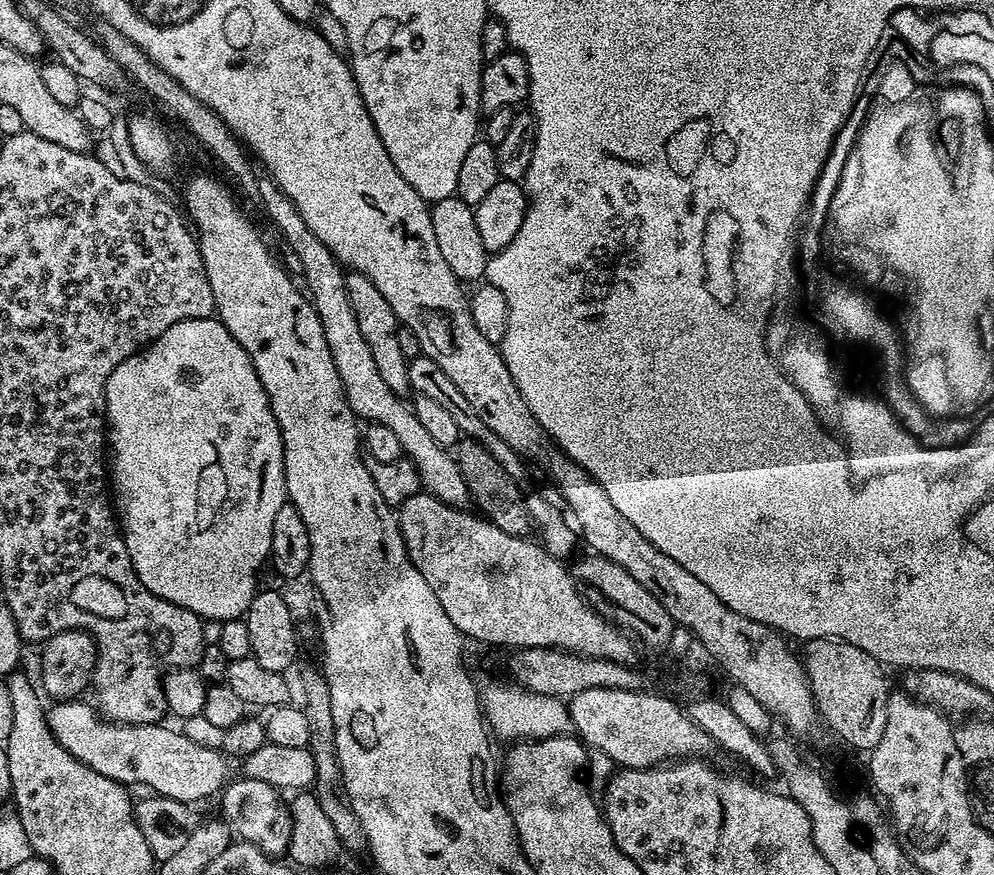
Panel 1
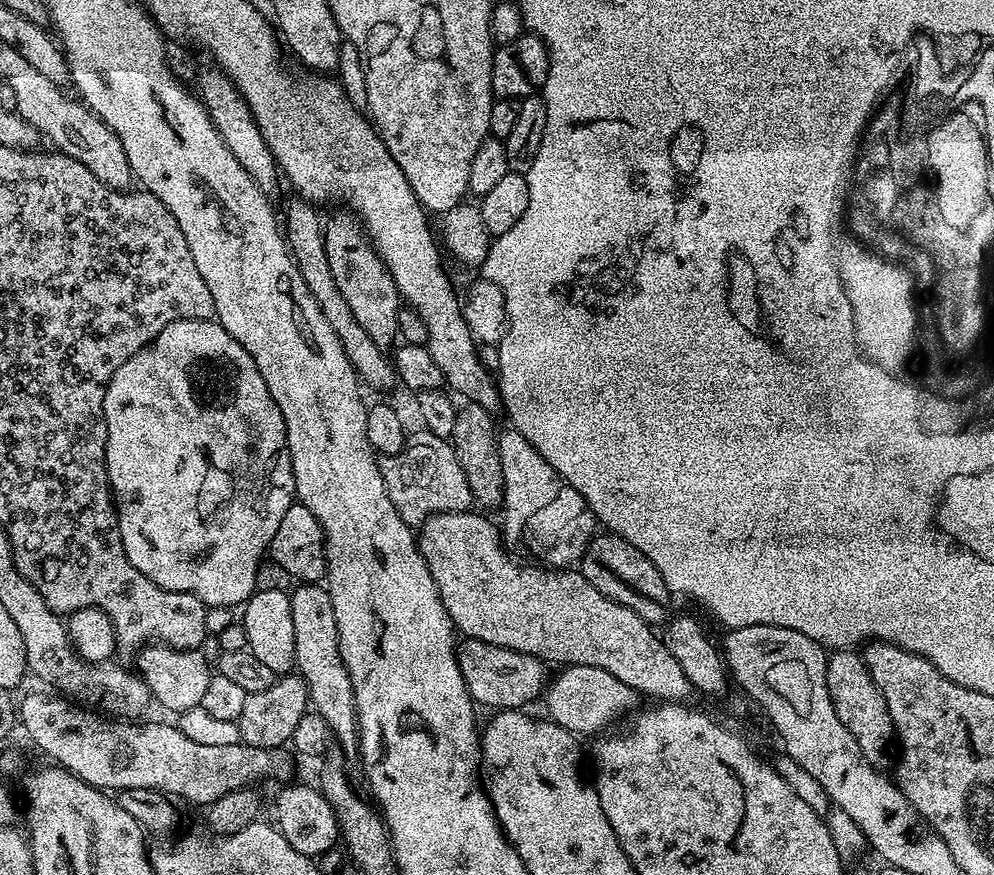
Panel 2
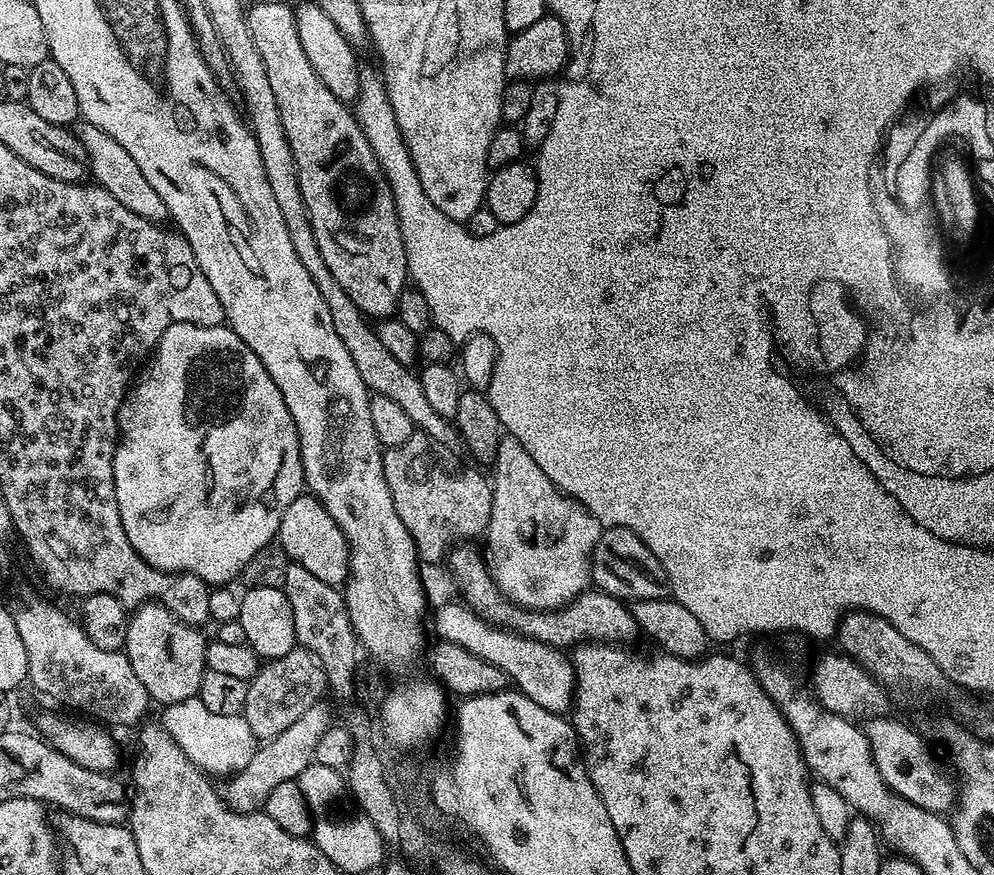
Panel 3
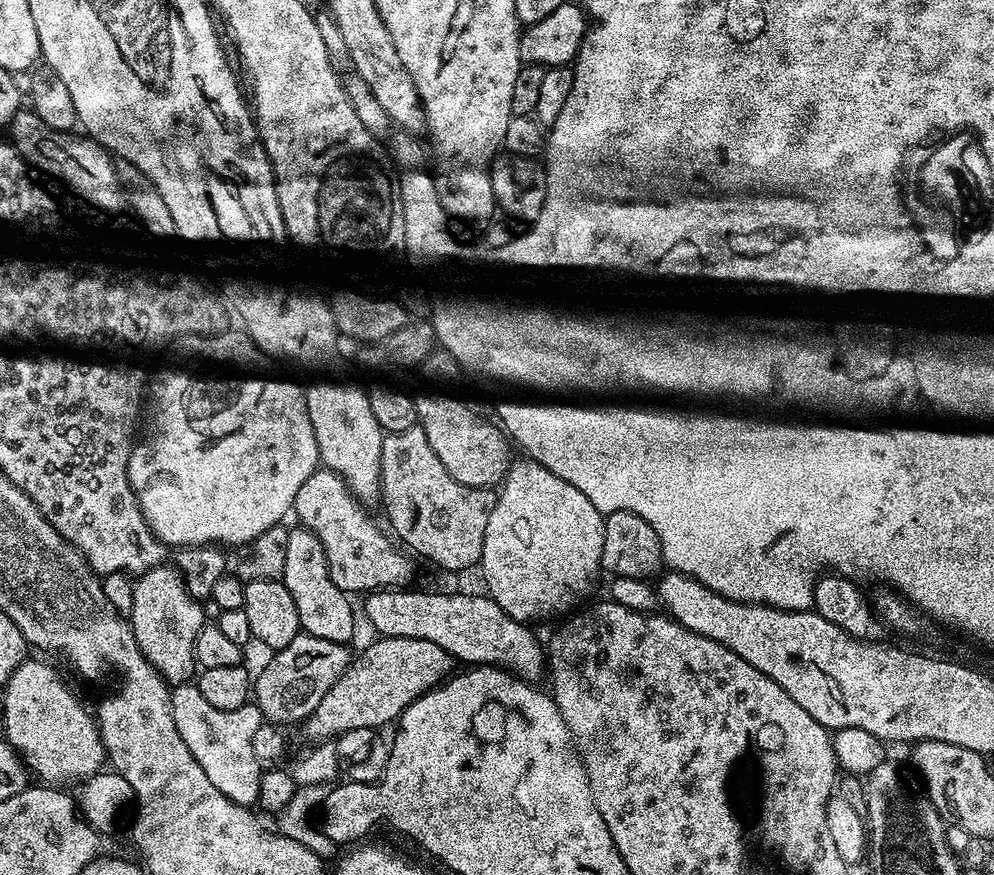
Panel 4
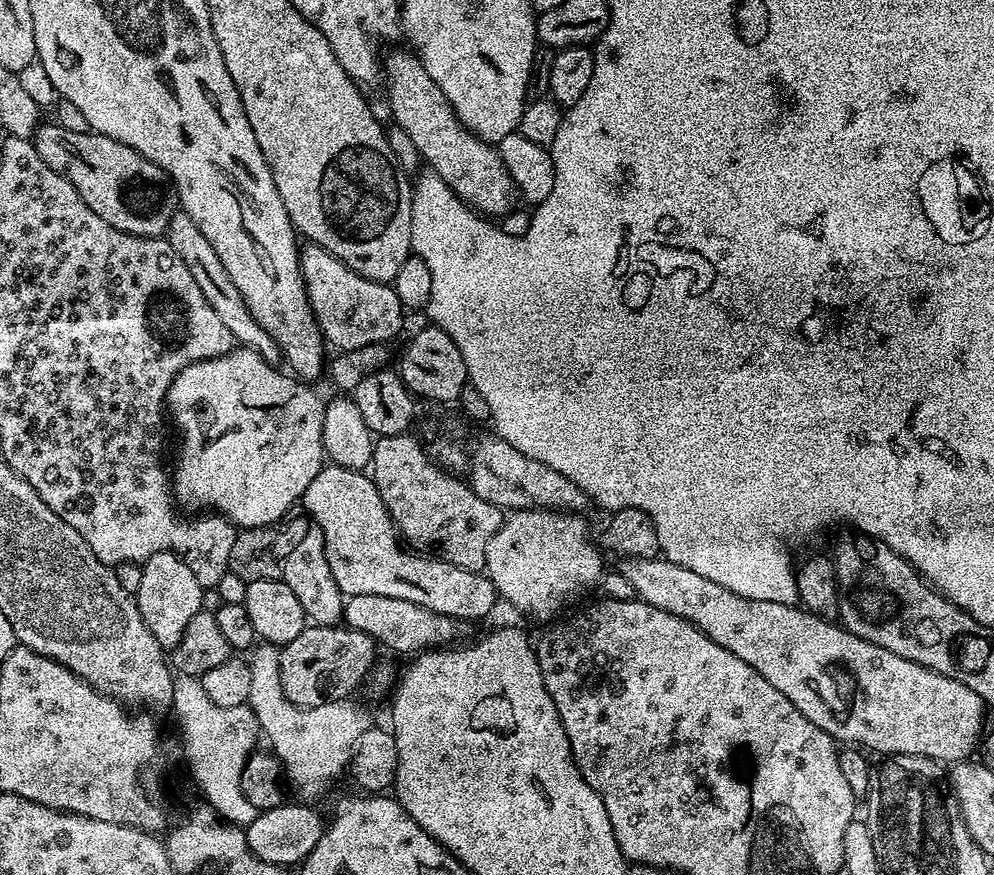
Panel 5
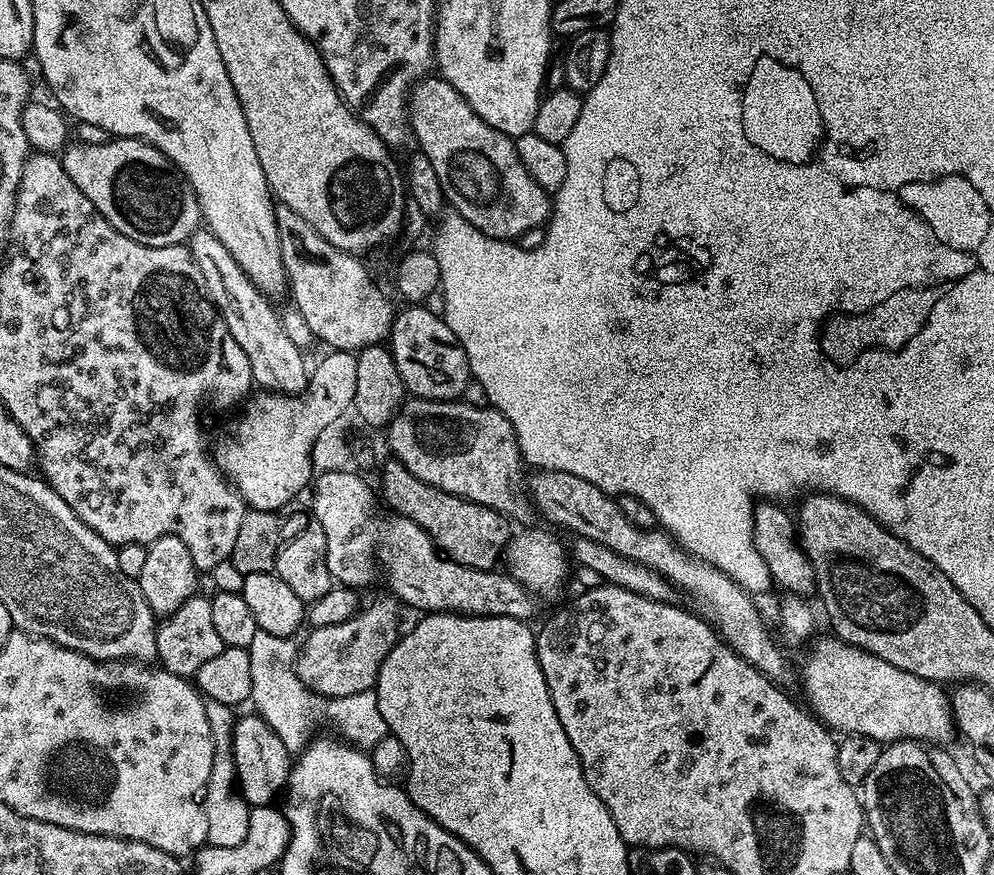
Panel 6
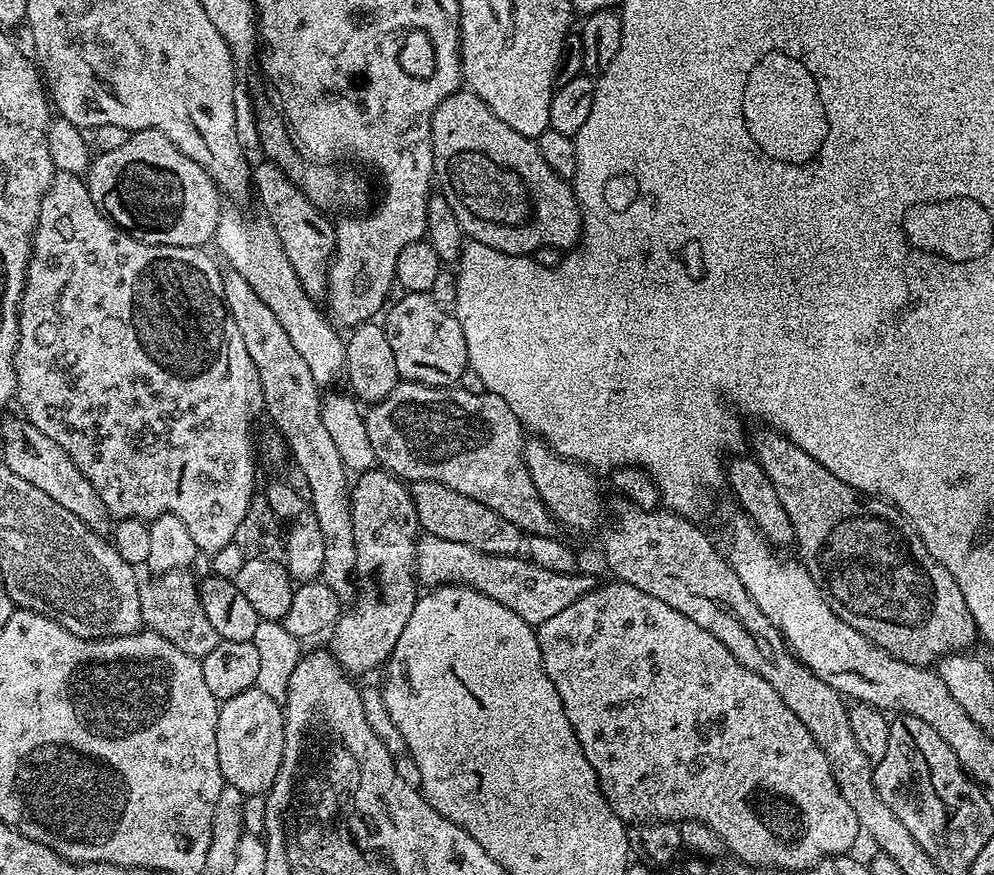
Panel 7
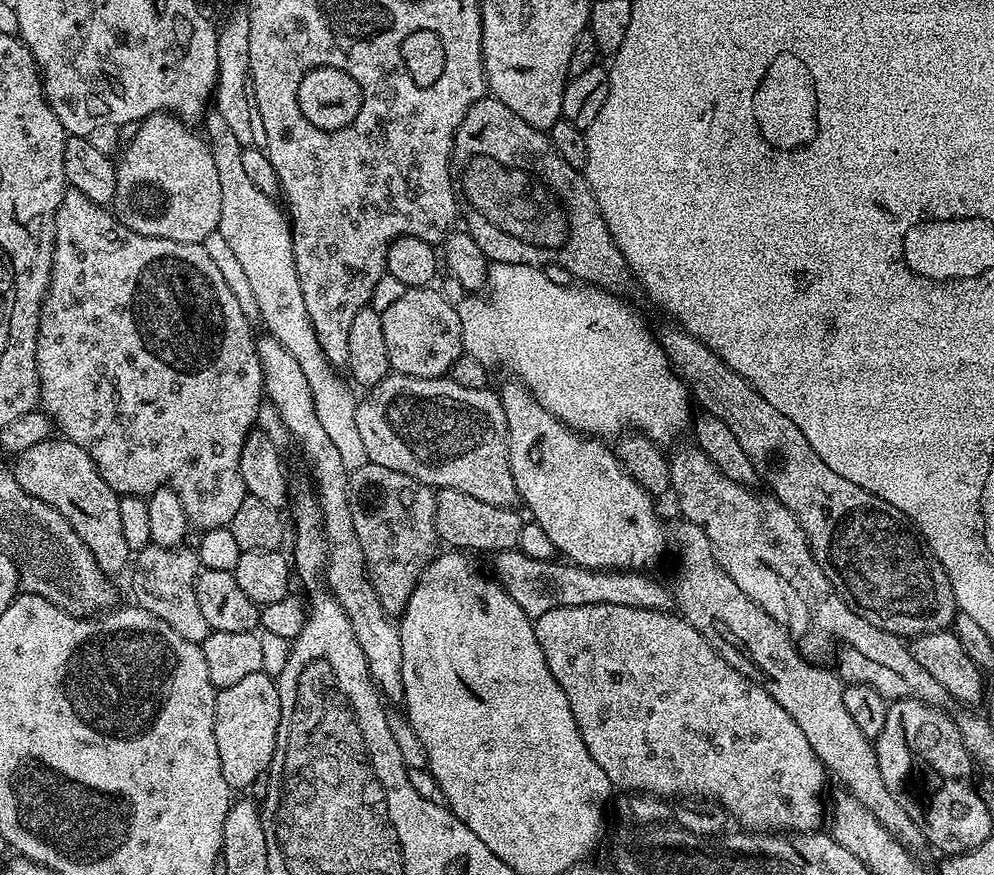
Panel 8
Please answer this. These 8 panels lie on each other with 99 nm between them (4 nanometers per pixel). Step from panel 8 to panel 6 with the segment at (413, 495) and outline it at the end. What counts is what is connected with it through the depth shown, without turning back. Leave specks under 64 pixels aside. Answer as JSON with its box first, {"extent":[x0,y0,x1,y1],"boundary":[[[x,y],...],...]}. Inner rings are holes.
{"extent":[296,594,402,698],"boundary":[[[383,594],[376,596],[372,601],[365,603],[360,611],[355,612],[346,622],[338,626],[322,626],[312,628],[309,636],[299,645],[296,654],[297,676],[305,687],[317,697],[335,698],[346,694],[358,694],[359,692],[371,692],[376,687],[378,670],[390,650],[394,650],[397,640],[402,635],[400,628],[400,611],[402,605],[395,596]]]}

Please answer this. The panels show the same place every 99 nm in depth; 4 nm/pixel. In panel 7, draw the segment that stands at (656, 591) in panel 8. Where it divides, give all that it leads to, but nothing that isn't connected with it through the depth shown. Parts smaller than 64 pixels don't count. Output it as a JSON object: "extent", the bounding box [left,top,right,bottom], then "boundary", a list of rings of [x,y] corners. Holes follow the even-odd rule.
{"extent":[416,534,598,626],"boundary":[[[427,534],[421,535],[418,541],[416,574],[421,585],[428,584],[424,586],[461,584],[478,590],[486,594],[486,598],[502,602],[502,606],[514,610],[518,618],[533,626],[546,622],[546,618],[554,618],[554,614],[559,614],[561,610],[566,610],[566,606],[578,602],[578,598],[590,594],[598,584],[598,580],[592,576],[583,576],[580,570],[575,574],[542,570],[542,566],[523,555],[486,554],[482,550],[474,550],[474,546],[466,546],[466,542],[446,542],[446,538]]]}

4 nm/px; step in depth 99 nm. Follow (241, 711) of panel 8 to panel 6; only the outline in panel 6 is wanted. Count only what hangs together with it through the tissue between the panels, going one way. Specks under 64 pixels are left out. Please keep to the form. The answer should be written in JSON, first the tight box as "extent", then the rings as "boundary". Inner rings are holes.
{"extent":[232,714,293,806],"boundary":[[[250,714],[232,725],[232,761],[236,767],[238,791],[250,806],[272,804],[288,787],[293,757],[283,746],[281,738],[267,725],[260,715]]]}

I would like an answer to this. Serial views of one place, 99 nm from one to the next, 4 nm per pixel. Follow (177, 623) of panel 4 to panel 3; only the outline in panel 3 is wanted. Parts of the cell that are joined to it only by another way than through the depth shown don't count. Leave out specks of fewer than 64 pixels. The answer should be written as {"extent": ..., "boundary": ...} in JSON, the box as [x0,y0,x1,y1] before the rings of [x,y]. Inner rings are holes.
{"extent":[123,602,209,706],"boundary":[[[149,602],[140,605],[129,615],[123,651],[128,655],[134,674],[146,686],[149,701],[163,706],[174,702],[195,700],[200,695],[206,671],[206,650],[209,641],[199,627],[182,622],[164,604]]]}

